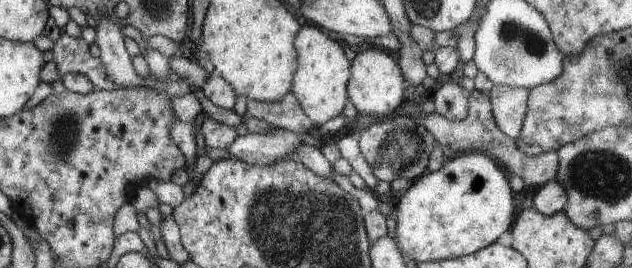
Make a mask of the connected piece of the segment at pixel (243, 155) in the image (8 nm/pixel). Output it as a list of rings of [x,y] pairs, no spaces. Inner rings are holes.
[[[275,127],[272,129],[273,135],[250,132],[244,136],[237,136],[229,145],[227,153],[230,153],[231,158],[249,162],[251,165],[271,165],[275,160],[291,157],[294,149],[299,144],[304,144],[291,130]]]

